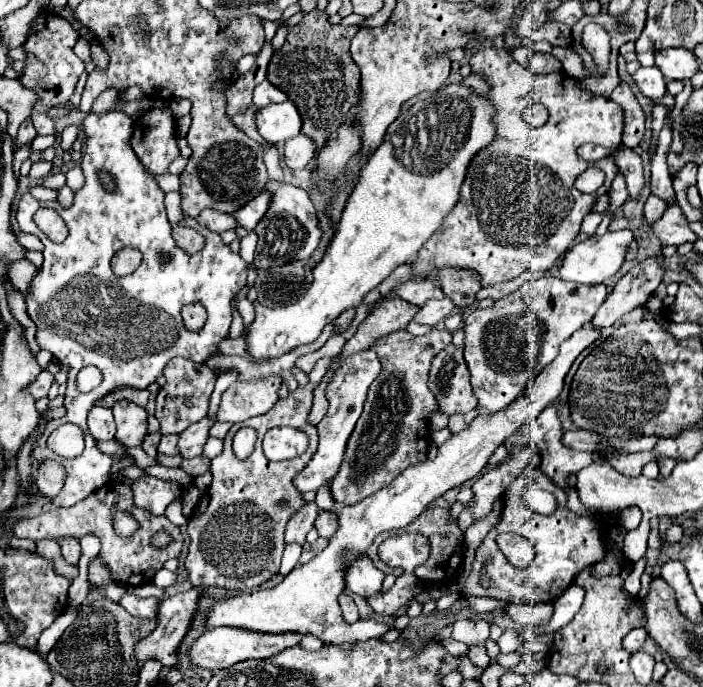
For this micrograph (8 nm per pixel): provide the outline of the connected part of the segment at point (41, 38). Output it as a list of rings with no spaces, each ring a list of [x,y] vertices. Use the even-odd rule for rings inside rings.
[[[53,13],[39,15],[27,35],[27,41],[23,45],[27,51],[27,61],[25,61],[25,71],[21,75],[21,85],[25,85],[27,89],[39,95],[39,101],[31,113],[37,131],[55,131],[55,123],[45,115],[45,109],[53,105],[63,105],[65,99],[73,95],[79,75],[85,69],[85,63],[81,63],[81,59],[73,53],[73,45],[77,43],[77,37],[79,33],[73,31],[65,19]]]

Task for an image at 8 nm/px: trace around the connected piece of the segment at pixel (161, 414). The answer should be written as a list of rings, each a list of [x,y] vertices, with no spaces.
[[[175,357],[165,367],[165,379],[167,379],[167,383],[157,393],[155,417],[161,423],[163,435],[167,435],[167,433],[179,435],[181,431],[185,431],[185,427],[189,427],[191,423],[205,417],[205,411],[209,407],[209,397],[211,397],[213,385],[215,385],[215,373],[207,365],[197,365],[189,359]]]

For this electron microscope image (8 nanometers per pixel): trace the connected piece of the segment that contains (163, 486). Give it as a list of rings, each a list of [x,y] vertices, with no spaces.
[[[141,477],[133,481],[133,495],[135,495],[135,507],[147,509],[153,515],[163,515],[173,501],[181,499],[183,487],[175,481]]]

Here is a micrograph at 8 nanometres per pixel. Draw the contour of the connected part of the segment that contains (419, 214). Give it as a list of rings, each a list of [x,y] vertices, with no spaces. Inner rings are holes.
[[[451,83],[435,95],[417,101],[413,107],[409,107],[409,111],[401,113],[399,119],[389,125],[383,143],[361,167],[359,181],[341,213],[337,233],[323,259],[315,265],[313,283],[307,293],[301,295],[293,305],[275,309],[263,305],[255,307],[255,321],[251,323],[247,335],[249,357],[275,359],[301,343],[315,341],[327,323],[335,321],[341,311],[353,309],[357,303],[361,303],[363,295],[375,289],[395,267],[411,263],[425,241],[443,225],[443,219],[455,207],[457,199],[461,199],[461,183],[465,181],[465,171],[473,155],[493,143],[497,135],[493,115],[493,103],[489,103],[485,95],[477,95],[475,91],[469,93],[463,83]]]

